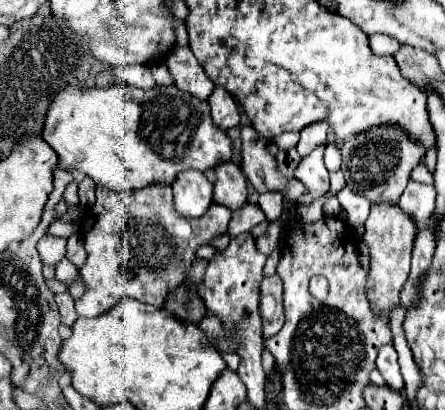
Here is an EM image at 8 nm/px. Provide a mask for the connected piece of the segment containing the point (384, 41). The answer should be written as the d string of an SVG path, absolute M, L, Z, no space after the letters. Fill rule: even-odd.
M370 35L368 37L370 39L370 45L372 45L372 51L376 53L376 55L394 55L396 51L398 51L398 47L400 47L400 41L396 41L396 39L392 39L392 37L388 37L388 35Z

